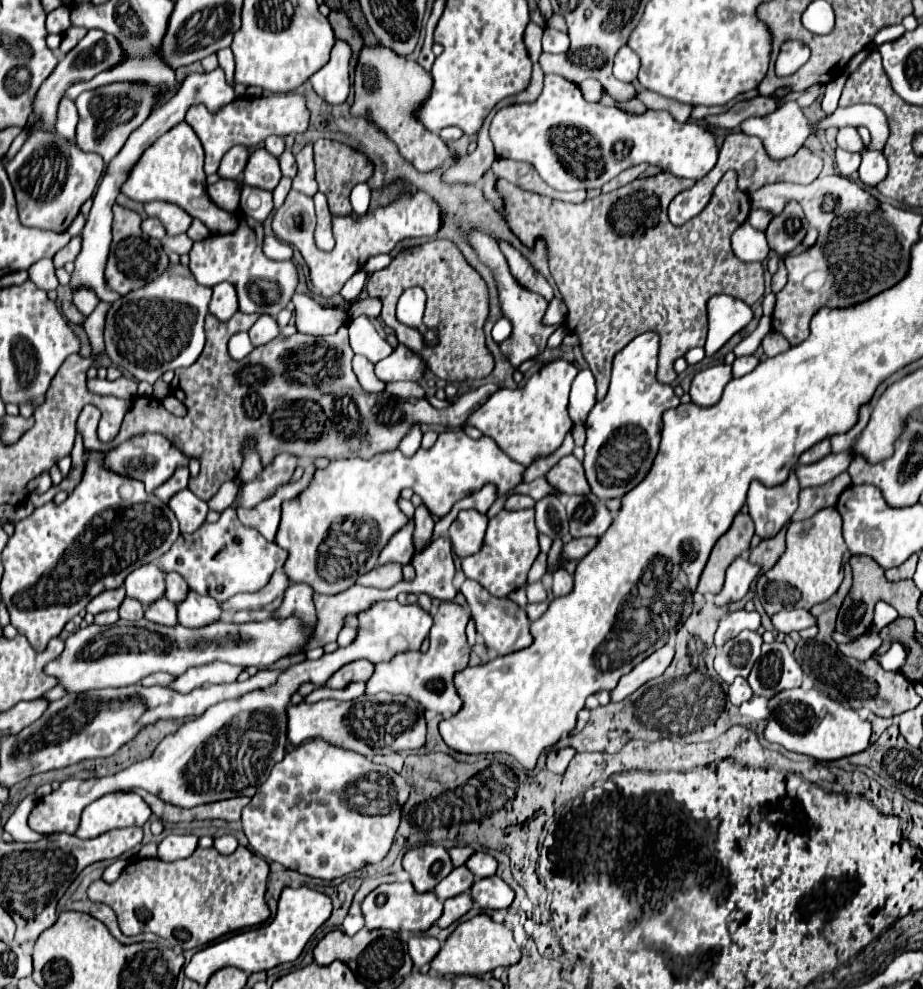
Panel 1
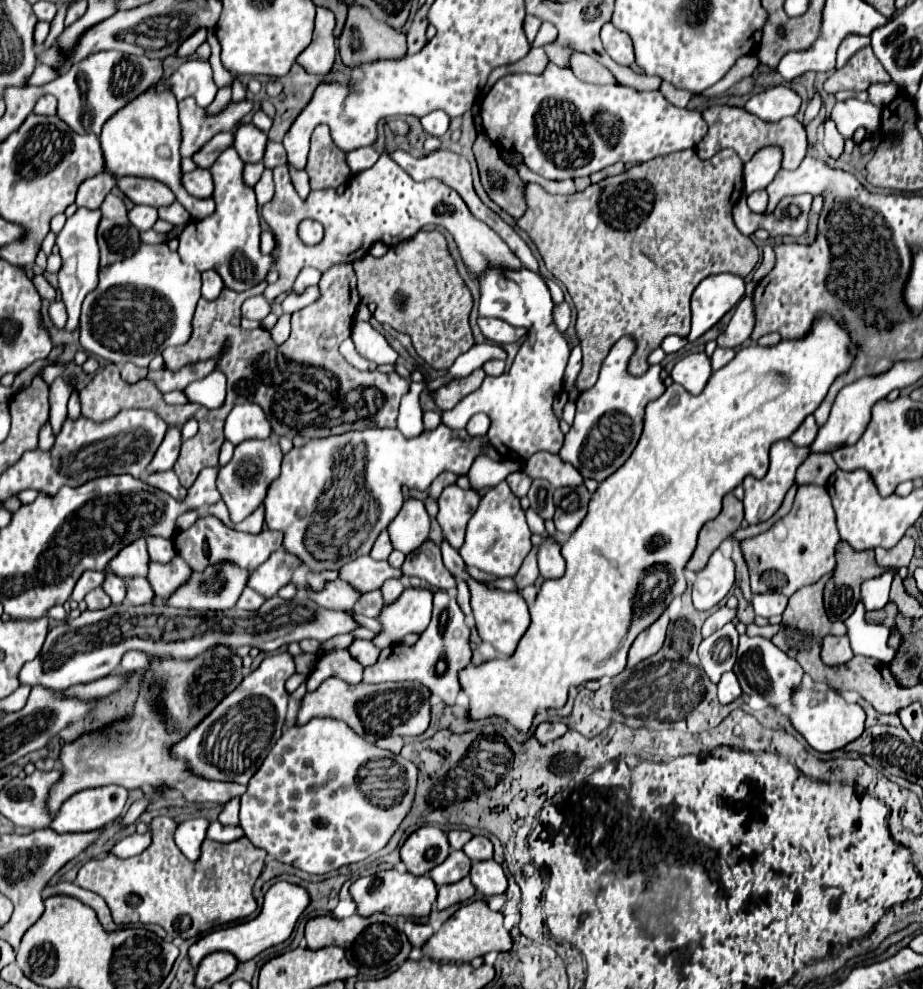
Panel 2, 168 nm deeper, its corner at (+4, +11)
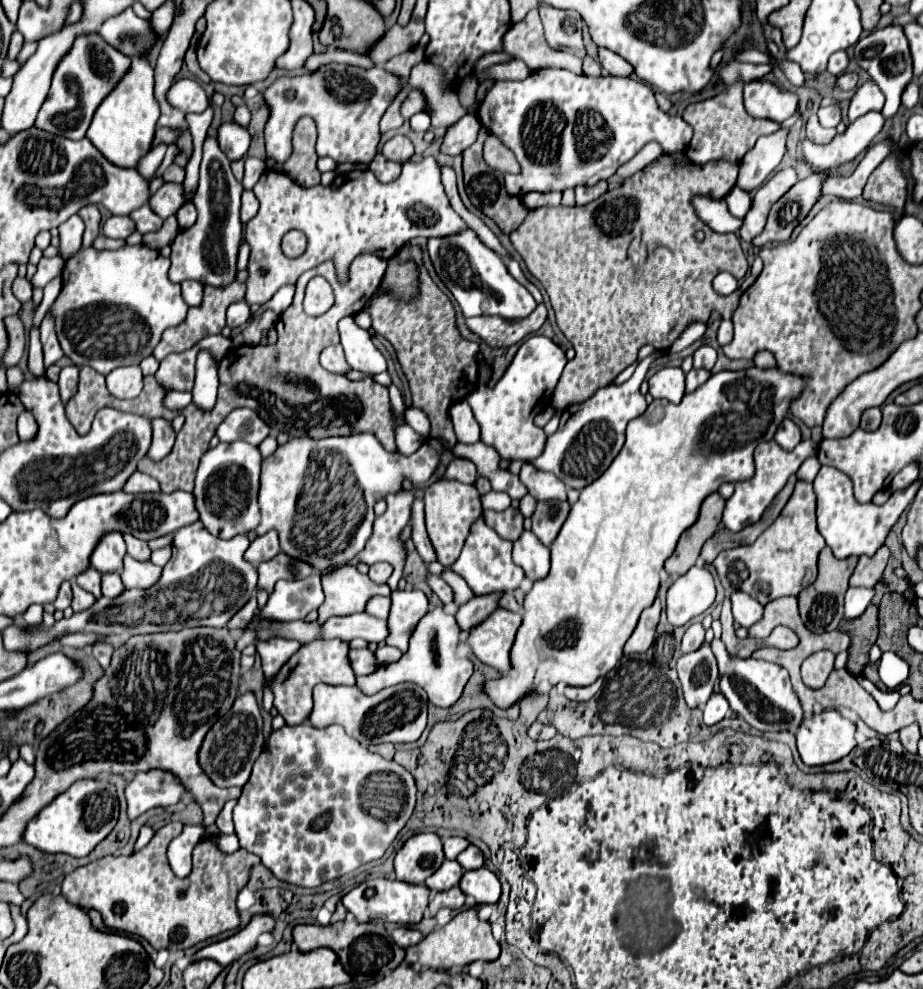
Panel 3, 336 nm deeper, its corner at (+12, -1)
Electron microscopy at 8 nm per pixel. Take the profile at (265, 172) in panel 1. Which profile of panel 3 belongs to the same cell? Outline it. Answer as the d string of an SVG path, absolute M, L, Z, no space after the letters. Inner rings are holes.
M222 124L218 130L218 144L222 152L228 156L230 162L246 158L246 152L250 148L250 134L246 128L232 124Z

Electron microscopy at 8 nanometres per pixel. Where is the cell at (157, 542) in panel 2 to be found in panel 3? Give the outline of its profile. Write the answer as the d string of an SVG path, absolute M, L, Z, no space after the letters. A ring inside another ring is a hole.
M124 534L124 540L126 540L126 546L128 546L128 554L130 554L132 558L136 558L136 560L144 560L144 562L150 560L152 550L148 548L146 542L142 542L142 540L138 540L138 538L130 536L130 534Z

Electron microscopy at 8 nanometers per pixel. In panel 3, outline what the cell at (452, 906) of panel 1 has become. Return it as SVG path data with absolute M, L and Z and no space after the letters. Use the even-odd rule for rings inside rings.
M456 886L456 888L450 888L446 892L438 892L432 900L430 900L430 906L428 906L428 912L430 916L436 916L436 912L440 908L452 908L452 910L460 910L464 906L464 894L462 890Z

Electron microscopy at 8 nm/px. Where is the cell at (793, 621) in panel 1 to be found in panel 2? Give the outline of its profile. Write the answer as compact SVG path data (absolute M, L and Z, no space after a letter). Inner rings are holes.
M754 594L752 596L752 606L754 606L754 612L756 616L774 616L774 614L782 614L784 608L786 608L786 602L788 598L782 596L782 594Z

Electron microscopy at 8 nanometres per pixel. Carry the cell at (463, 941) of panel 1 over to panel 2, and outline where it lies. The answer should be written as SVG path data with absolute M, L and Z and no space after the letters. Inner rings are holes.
M476 900L472 904L462 906L454 916L450 916L442 928L422 946L422 954L432 960L454 960L454 962L470 962L476 956L484 956L486 952L508 952L512 948L510 932L502 926L502 914L488 908L484 900Z

